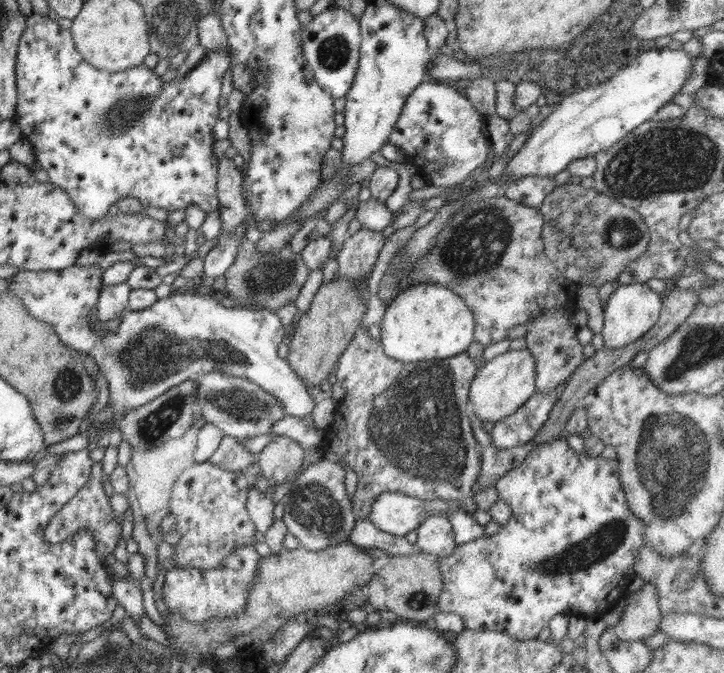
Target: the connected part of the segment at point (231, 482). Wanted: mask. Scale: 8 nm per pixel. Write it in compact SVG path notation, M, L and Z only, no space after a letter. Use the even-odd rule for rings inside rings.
M208 461L195 462L182 472L172 488L168 506L169 513L174 516L176 530L182 534L182 539L174 546L172 568L186 567L208 570L222 564L230 554L236 554L236 550L240 550L244 546L253 546L256 543L255 535L258 530L246 509L250 489L244 472L224 471Z

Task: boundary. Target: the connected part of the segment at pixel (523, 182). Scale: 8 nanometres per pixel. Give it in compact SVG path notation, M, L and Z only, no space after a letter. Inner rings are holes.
M535 176L522 177L519 181L514 181L508 185L506 195L514 202L529 206L539 207L544 202L544 199L550 194L557 184L555 176Z

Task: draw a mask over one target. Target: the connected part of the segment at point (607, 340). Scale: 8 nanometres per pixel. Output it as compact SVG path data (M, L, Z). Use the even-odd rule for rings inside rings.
M645 283L632 285L615 285L615 290L609 296L608 303L603 309L604 322L601 334L606 348L622 348L640 339L659 319L663 295L656 293Z

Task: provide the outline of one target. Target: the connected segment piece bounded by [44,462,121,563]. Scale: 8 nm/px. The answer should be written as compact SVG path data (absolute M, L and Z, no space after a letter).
M94 463L91 468L92 474L88 478L88 484L84 484L84 488L80 488L76 497L72 498L62 510L58 510L52 516L52 520L48 522L44 529L44 541L56 545L62 543L66 538L76 535L78 530L89 530L96 541L96 554L100 556L100 563L108 563L111 562L121 533L116 520L114 520L117 513L111 508L109 498L102 485L102 481L107 478L102 463Z

